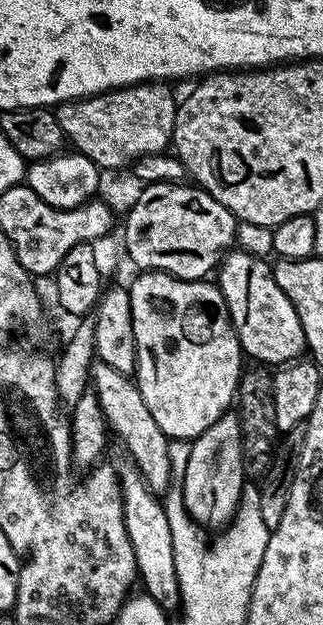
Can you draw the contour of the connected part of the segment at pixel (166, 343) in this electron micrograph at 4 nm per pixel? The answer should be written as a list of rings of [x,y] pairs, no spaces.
[[[142,271],[137,274],[139,277],[134,282],[129,282],[128,288],[132,299],[132,327],[136,331],[136,367],[132,374],[133,380],[138,386],[140,395],[144,395],[144,404],[148,411],[152,411],[152,419],[156,419],[156,424],[160,426],[160,431],[171,439],[193,439],[199,437],[216,419],[220,419],[222,413],[231,408],[238,391],[238,381],[244,372],[244,354],[242,344],[238,341],[238,336],[234,330],[234,324],[230,321],[228,307],[224,303],[224,295],[218,289],[217,284],[209,280],[185,281],[179,277],[172,276],[171,273],[155,273],[153,271]]]

